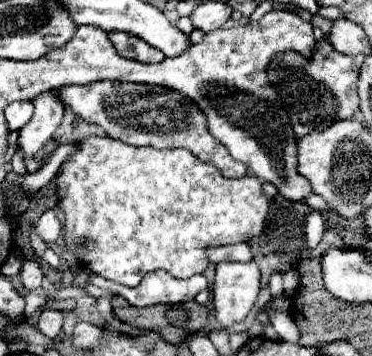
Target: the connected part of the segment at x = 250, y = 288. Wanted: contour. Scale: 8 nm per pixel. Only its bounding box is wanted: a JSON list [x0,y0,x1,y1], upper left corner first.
[213,261,261,333]

